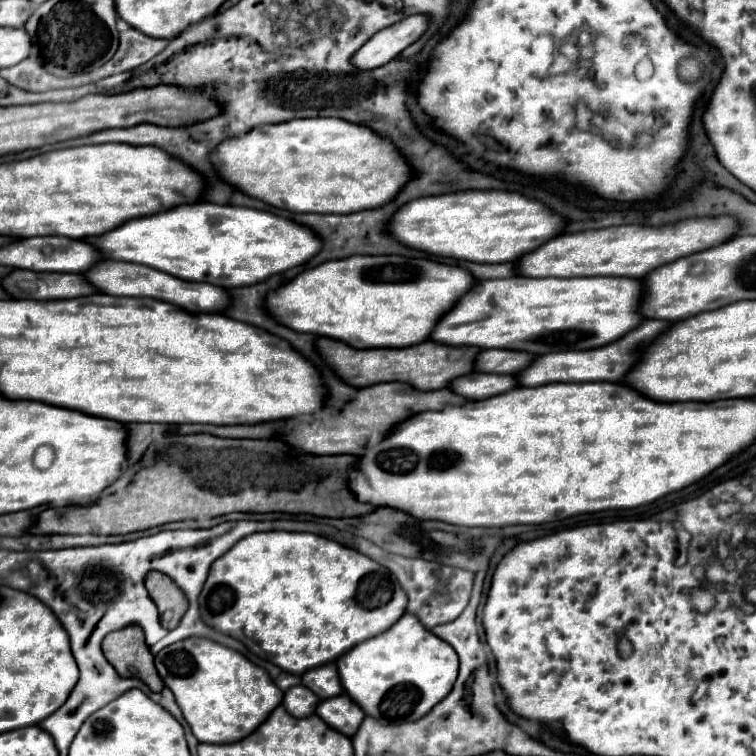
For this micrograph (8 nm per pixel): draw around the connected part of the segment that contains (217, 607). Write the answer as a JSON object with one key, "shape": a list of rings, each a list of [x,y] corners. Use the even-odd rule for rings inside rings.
{"shape":[[[267,531],[241,539],[219,557],[199,597],[201,619],[223,635],[241,641],[257,657],[287,673],[303,675],[317,665],[335,661],[361,641],[387,631],[407,609],[407,597],[391,571],[363,553],[313,533]]]}

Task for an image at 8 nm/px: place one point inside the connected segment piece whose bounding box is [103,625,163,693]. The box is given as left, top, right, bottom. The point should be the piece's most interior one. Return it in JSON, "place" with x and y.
{"place":[126,650]}

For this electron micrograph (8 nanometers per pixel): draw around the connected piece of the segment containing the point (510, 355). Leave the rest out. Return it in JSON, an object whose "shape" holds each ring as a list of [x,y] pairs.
{"shape":[[[489,349],[477,353],[477,371],[483,373],[519,373],[531,363],[533,355],[505,349]]]}

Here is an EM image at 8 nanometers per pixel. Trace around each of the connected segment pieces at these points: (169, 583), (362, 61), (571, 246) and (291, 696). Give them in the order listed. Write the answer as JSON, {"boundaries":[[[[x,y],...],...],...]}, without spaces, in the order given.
{"boundaries":[[[[159,571],[147,573],[145,587],[149,591],[149,597],[155,601],[161,617],[161,625],[165,629],[175,629],[181,621],[181,617],[187,611],[187,597],[185,593],[175,585],[175,581]]],[[[411,15],[379,33],[375,33],[355,55],[353,65],[357,69],[375,69],[391,59],[395,59],[405,47],[409,47],[413,41],[417,41],[423,31],[427,29],[427,17],[425,15]]],[[[729,215],[723,217],[703,217],[703,219],[687,219],[675,225],[663,225],[663,227],[645,227],[645,225],[621,225],[621,227],[607,227],[599,231],[579,231],[579,233],[561,233],[561,237],[553,237],[549,245],[541,245],[537,253],[529,253],[529,257],[521,257],[521,261],[515,261],[515,273],[521,277],[631,277],[641,279],[653,269],[671,263],[679,257],[715,247],[719,243],[725,243],[733,237],[737,231],[737,221]]],[[[297,685],[289,691],[285,691],[285,697],[283,697],[283,707],[293,715],[293,717],[309,717],[315,713],[319,705],[319,697],[305,689],[303,685]]]]}

